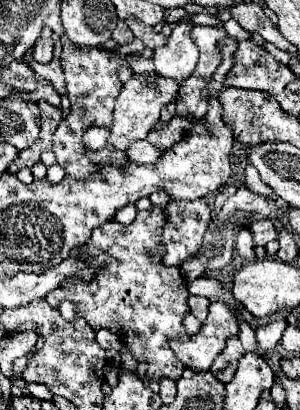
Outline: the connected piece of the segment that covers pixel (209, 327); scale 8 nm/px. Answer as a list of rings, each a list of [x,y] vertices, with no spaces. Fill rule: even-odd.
[[[223,302],[209,304],[209,316],[201,324],[201,330],[191,336],[189,342],[171,342],[171,350],[179,356],[185,368],[193,372],[209,370],[213,360],[223,350],[229,336],[239,332],[235,314]]]

